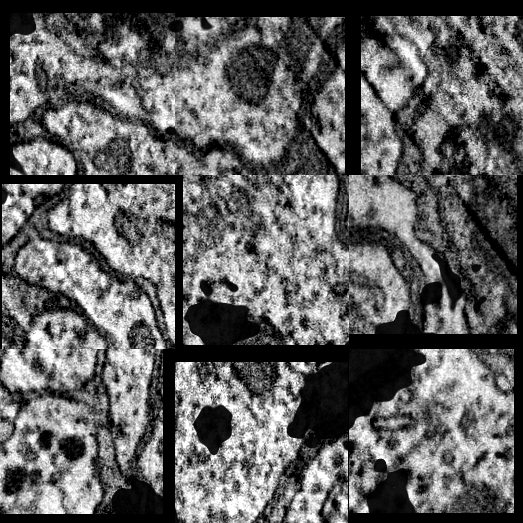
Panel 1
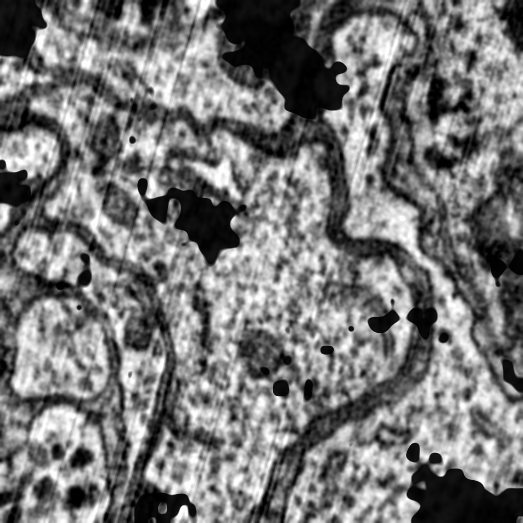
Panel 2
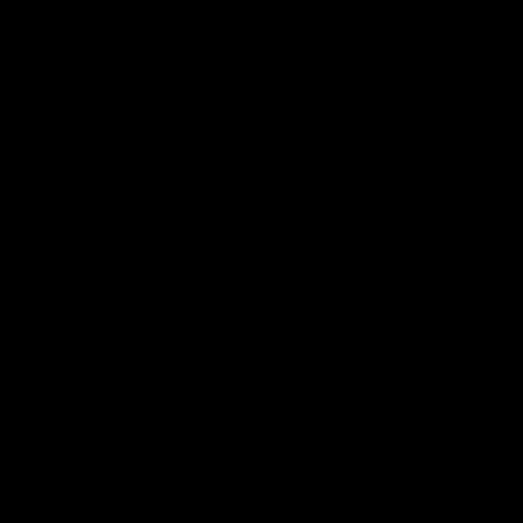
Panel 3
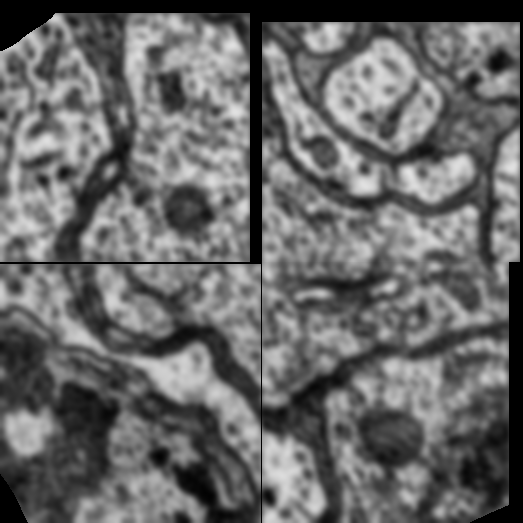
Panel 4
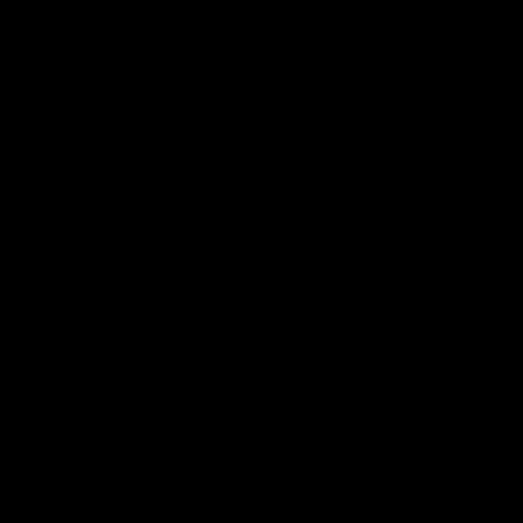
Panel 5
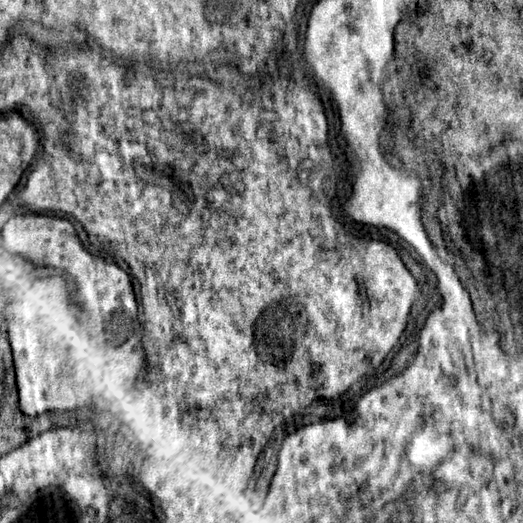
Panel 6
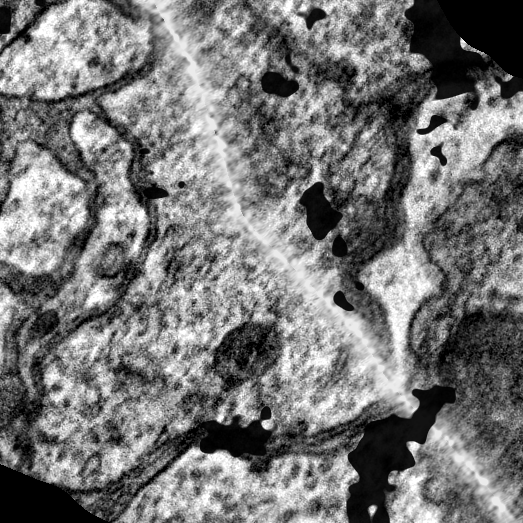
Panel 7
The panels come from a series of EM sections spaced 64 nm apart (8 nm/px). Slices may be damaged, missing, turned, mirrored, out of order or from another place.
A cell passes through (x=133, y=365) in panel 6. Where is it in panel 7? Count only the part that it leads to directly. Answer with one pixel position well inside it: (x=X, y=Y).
(x=119, y=235)

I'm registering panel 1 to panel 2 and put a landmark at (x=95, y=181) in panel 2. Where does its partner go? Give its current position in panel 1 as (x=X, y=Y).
(x=97, y=190)

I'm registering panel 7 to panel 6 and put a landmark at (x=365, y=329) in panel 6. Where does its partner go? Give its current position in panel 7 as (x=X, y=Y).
(x=318, y=399)

